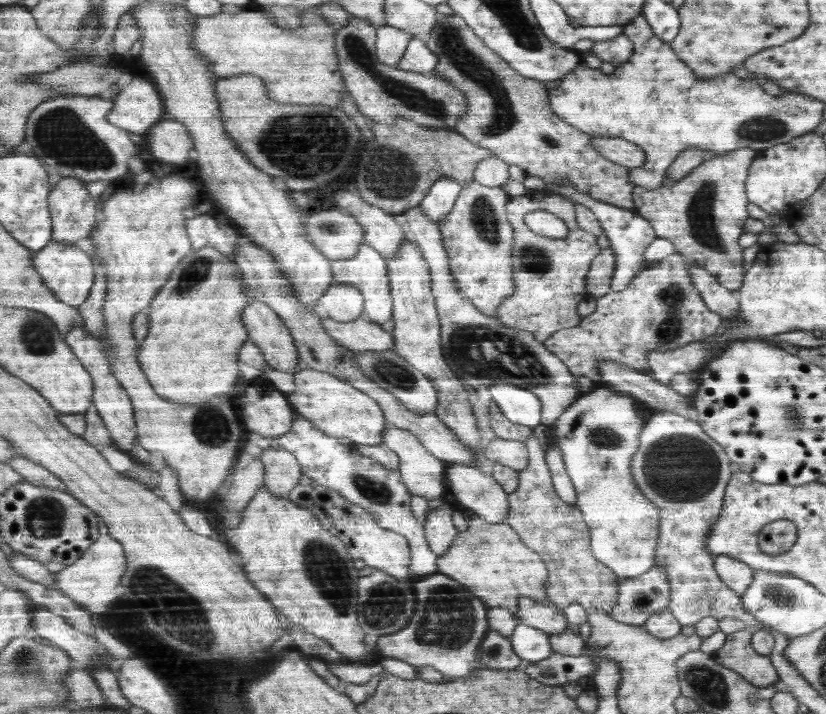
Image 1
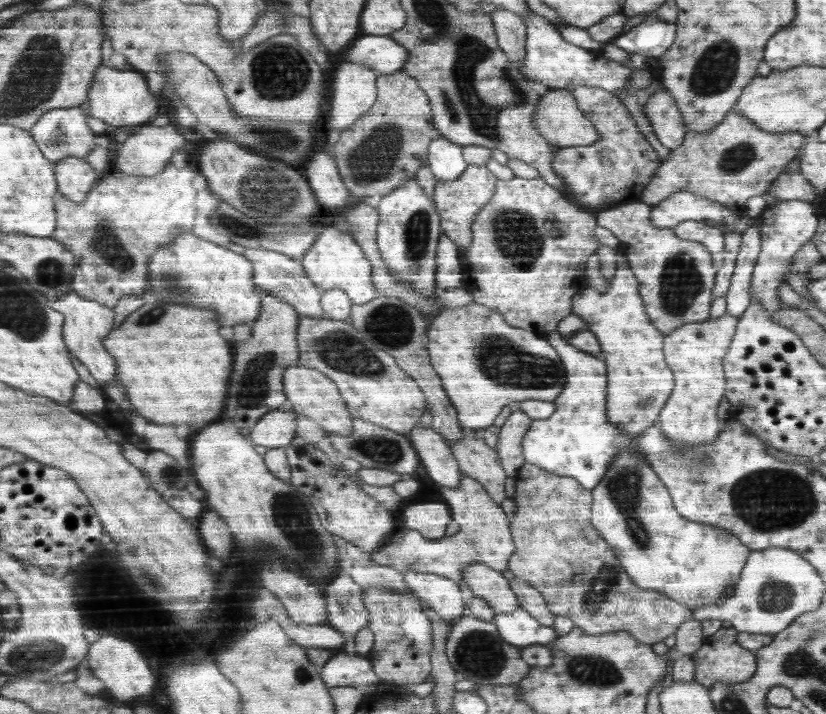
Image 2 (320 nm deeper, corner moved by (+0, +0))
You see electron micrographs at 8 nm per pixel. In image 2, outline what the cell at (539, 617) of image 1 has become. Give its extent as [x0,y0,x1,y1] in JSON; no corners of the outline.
[463,564,520,615]

